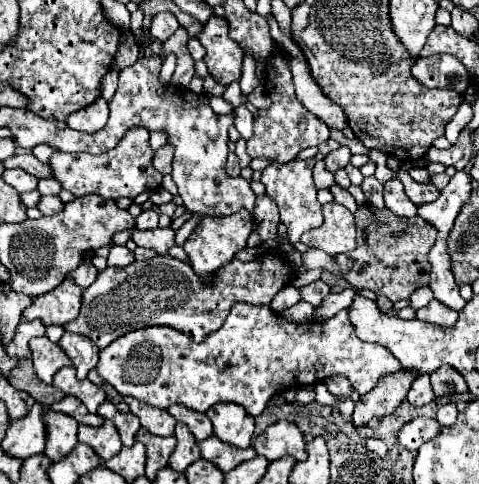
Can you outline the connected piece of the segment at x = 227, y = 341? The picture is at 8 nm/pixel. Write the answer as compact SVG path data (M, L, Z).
M235 303L219 331L206 336L200 343L187 339L181 331L175 331L171 327L137 329L119 337L109 347L99 351L99 363L95 369L123 397L131 395L159 409L167 409L169 405L177 403L187 409L207 413L207 409L217 403L237 403L237 405L243 405L251 417L257 417L261 415L261 411L265 409L271 397L287 389L301 389L305 385L317 383L317 379L323 381L331 375L345 375L351 381L351 385L359 391L359 395L365 395L377 385L377 381L383 375L395 373L401 367L397 359L385 347L379 347L375 343L365 343L355 335L347 319L347 309L339 311L335 317L327 321L321 321L321 323L311 321L311 323L299 325L271 311L271 307Z

